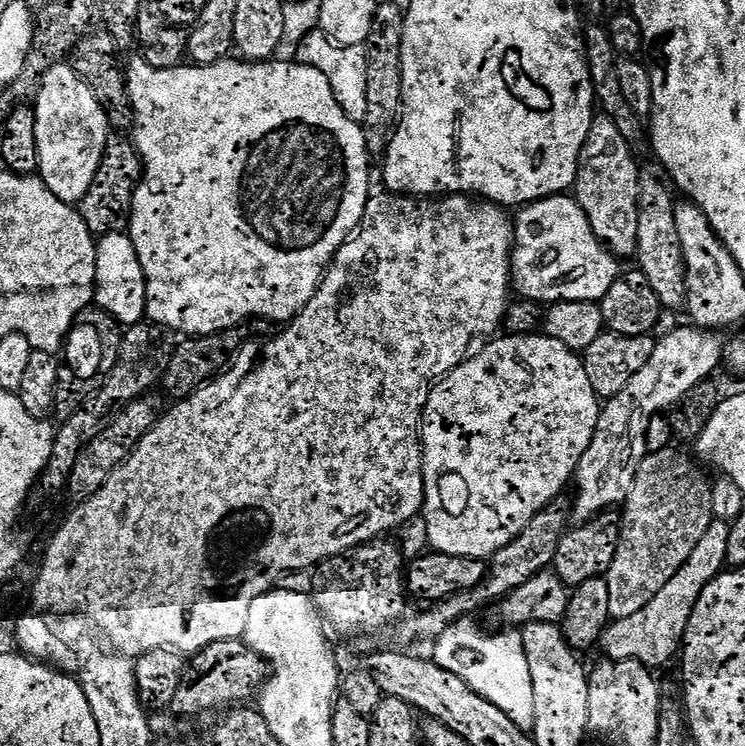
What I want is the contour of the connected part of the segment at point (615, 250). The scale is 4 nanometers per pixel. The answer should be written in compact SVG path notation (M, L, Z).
M596 118L588 126L586 142L576 163L574 199L584 212L593 235L617 258L631 257L636 251L636 186L638 172L632 161L633 149L629 147L616 130L616 124L609 118Z

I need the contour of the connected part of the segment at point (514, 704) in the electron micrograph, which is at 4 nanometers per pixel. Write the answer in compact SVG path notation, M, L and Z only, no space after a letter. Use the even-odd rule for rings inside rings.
M472 618L462 619L449 626L441 636L435 637L436 649L430 652L431 659L435 660L439 668L461 679L468 689L480 696L481 699L488 701L504 716L509 725L515 726L517 729L531 729L533 698L530 672L524 658L523 635L516 630L504 630L501 636L487 636L486 633L480 632L479 626L474 621L475 619Z

